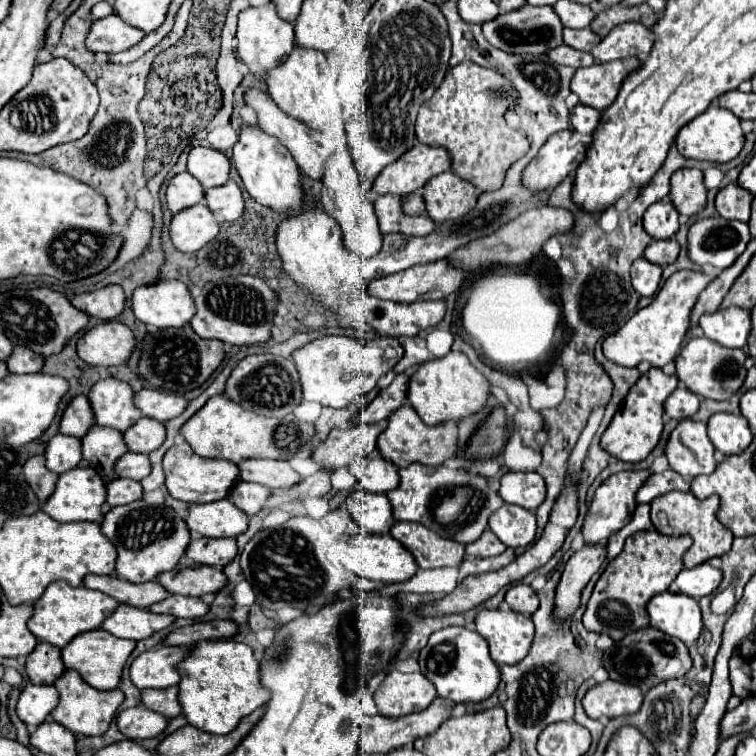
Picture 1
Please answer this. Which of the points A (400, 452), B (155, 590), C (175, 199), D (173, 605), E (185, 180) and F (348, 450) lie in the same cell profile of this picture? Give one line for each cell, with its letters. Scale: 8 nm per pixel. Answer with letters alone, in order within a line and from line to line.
A
B
C E
D
F

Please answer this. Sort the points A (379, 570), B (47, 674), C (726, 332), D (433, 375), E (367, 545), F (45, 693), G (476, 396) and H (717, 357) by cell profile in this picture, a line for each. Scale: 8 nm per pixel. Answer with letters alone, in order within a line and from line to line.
A E
B
C
D G
F
H

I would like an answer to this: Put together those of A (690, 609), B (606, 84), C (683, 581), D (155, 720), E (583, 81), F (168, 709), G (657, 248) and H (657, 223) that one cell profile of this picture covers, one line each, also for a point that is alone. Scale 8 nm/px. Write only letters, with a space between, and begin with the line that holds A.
A
B E
C
D
F
G
H

